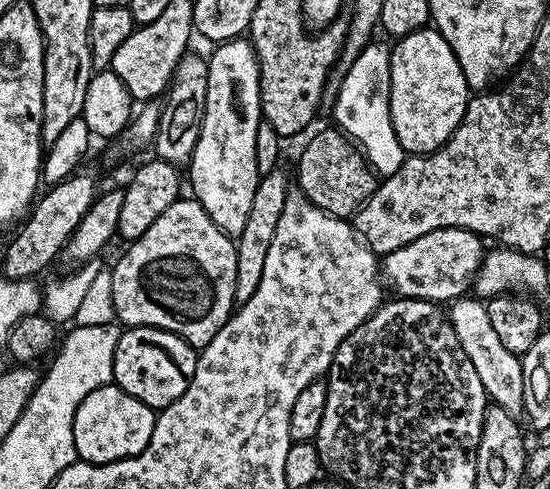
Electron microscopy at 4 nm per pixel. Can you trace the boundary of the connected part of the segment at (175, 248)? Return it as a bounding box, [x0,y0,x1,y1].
[113,199,237,347]

